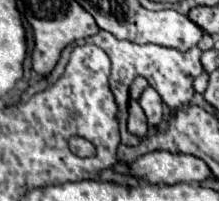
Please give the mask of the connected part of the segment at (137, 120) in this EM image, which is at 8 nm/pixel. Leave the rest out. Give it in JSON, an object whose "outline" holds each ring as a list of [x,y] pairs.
{"outline":[[[133,99],[129,101],[127,128],[133,135],[137,135],[137,137],[145,137],[149,133],[145,113],[139,107],[139,103]]]}

